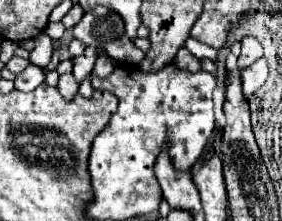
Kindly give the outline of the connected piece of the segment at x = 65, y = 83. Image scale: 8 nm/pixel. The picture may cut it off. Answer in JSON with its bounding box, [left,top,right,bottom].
[58,73,80,99]

